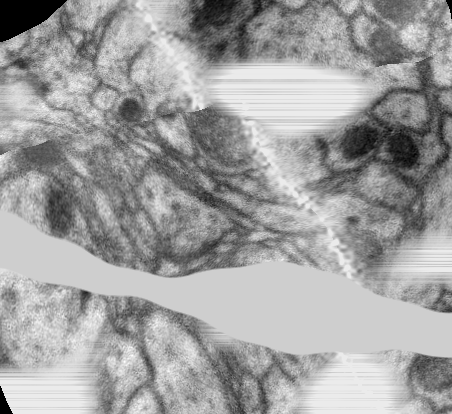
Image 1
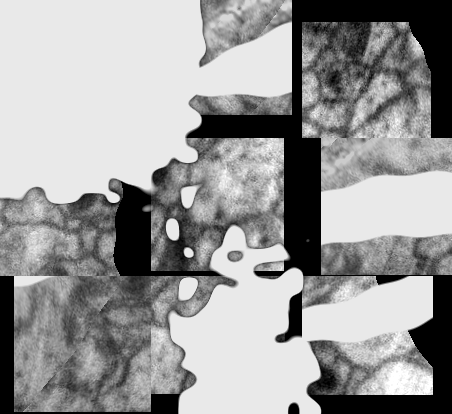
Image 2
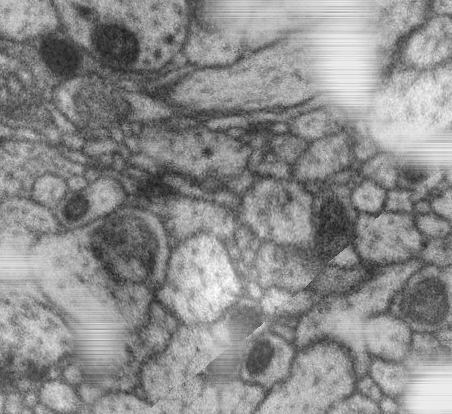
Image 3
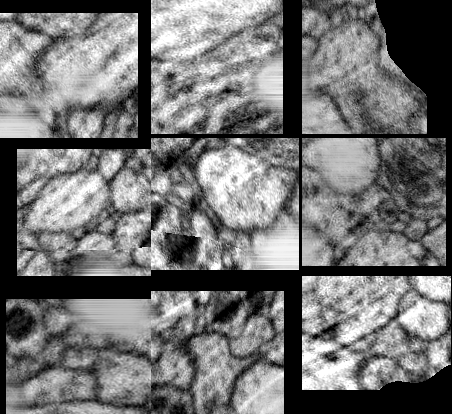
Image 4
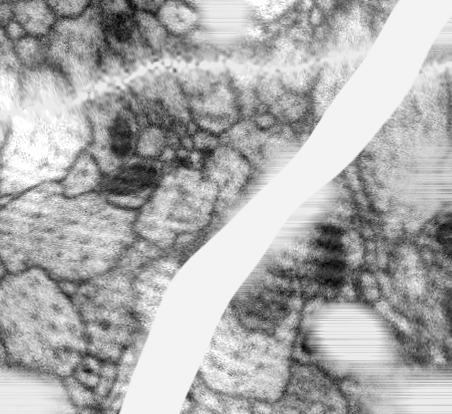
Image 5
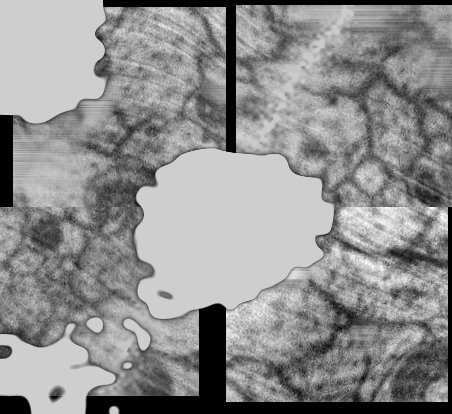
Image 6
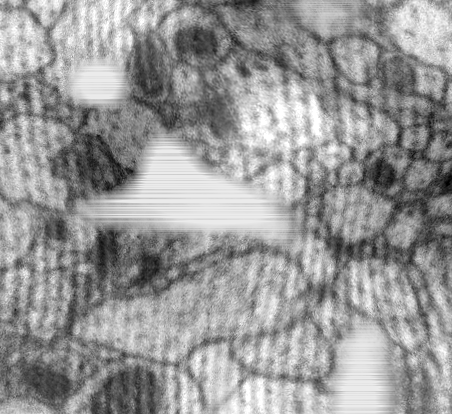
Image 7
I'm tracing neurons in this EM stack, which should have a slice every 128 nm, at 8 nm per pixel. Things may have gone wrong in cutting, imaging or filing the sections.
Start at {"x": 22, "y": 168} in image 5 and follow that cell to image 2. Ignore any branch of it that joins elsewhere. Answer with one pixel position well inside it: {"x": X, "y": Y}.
{"x": 235, "y": 179}

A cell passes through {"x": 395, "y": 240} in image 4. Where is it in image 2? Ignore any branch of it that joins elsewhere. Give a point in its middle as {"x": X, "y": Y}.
{"x": 160, "y": 367}

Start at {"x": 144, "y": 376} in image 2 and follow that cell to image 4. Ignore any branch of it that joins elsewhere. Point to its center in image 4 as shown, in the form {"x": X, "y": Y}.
{"x": 229, "y": 182}

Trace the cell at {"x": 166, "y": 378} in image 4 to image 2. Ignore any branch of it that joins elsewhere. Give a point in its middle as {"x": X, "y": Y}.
{"x": 328, "y": 115}

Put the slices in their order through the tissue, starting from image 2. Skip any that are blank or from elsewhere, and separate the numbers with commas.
2, 1, 3, 5, 7, 6, 4

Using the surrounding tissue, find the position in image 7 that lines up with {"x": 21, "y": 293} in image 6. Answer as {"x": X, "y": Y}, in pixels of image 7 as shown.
{"x": 34, "y": 285}

